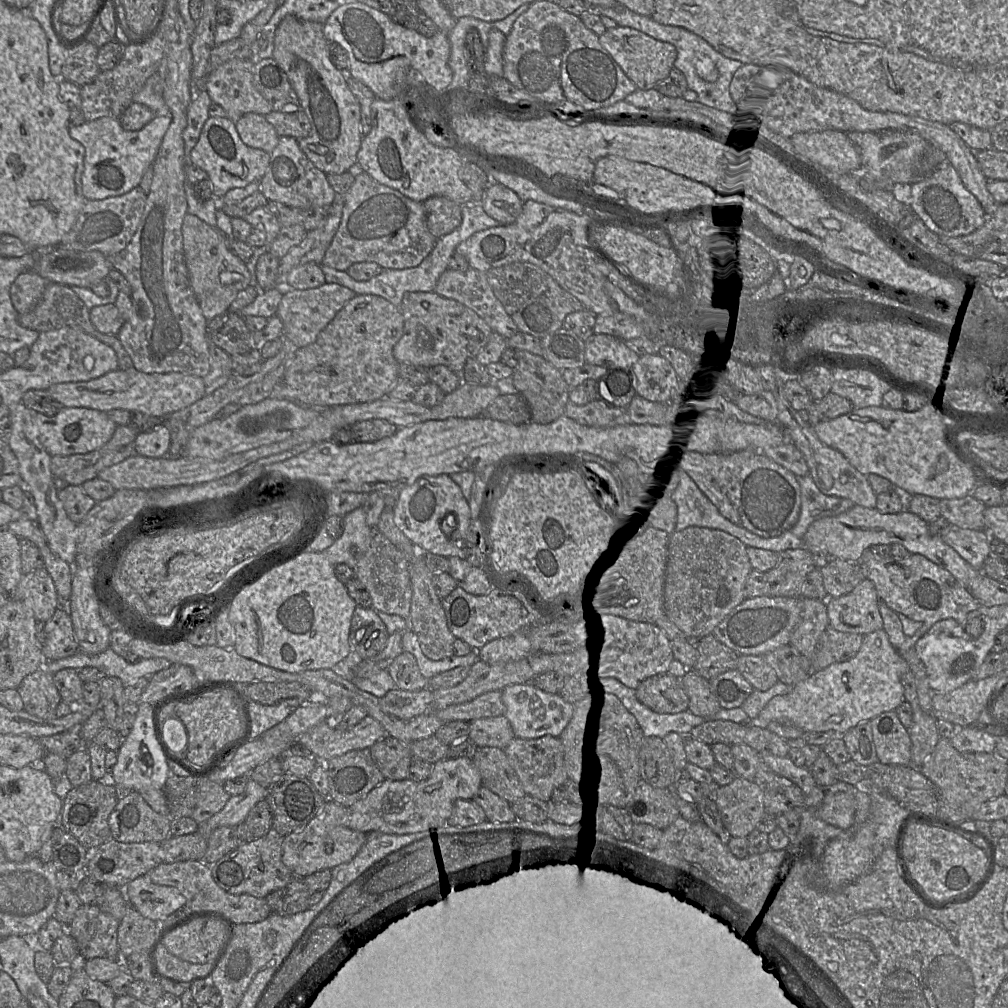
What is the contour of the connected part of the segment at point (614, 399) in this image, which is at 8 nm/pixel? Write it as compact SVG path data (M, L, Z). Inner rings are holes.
M632 368L609 370L598 383L599 398L614 407L627 408L636 395Z

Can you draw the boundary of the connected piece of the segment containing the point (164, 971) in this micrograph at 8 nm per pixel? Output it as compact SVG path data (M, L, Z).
M160 946L156 954L157 969L164 978L169 978L176 982L192 981L200 976L208 974L214 970L216 965L212 963L194 964L185 961L167 950L166 947Z

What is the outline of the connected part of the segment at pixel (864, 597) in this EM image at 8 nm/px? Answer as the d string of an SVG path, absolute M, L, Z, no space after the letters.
M864 578L851 592L826 600L829 625L834 629L866 635L883 629L874 583Z

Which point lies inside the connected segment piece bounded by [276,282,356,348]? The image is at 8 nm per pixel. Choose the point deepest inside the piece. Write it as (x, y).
(305, 313)

